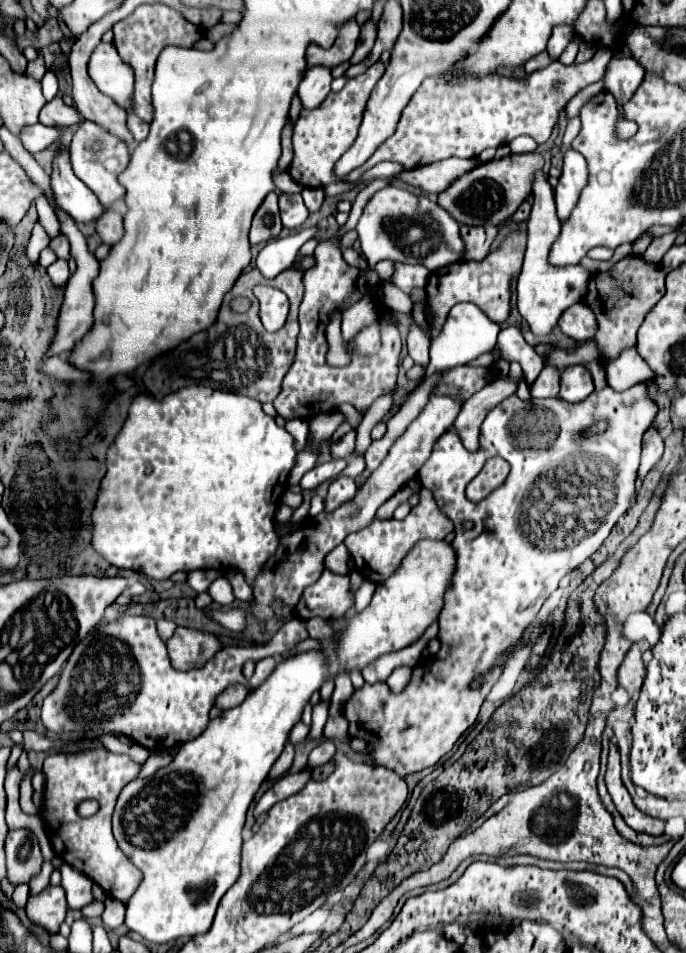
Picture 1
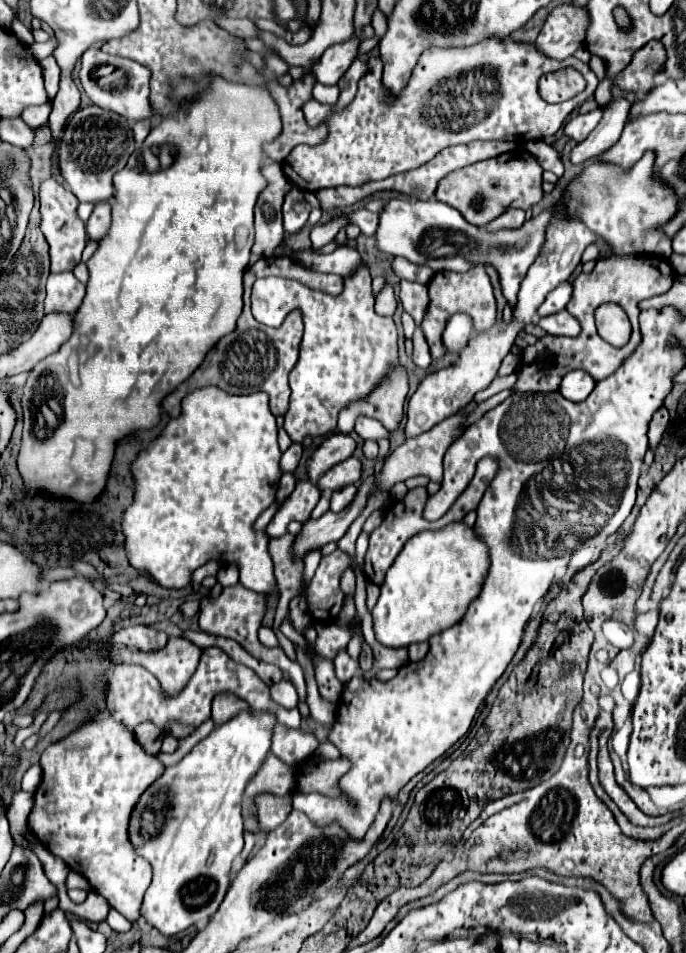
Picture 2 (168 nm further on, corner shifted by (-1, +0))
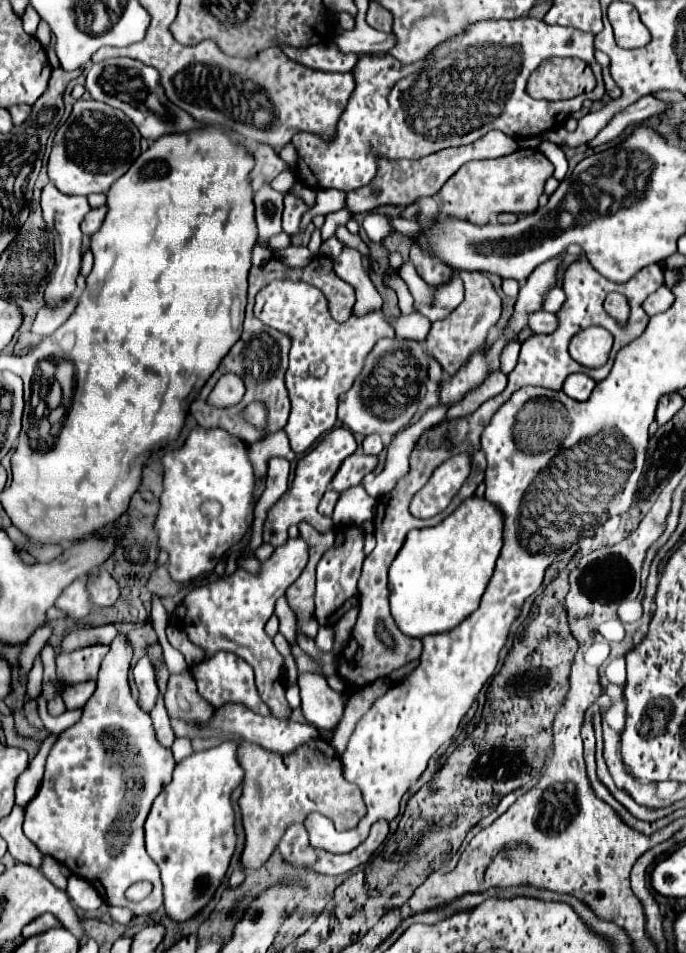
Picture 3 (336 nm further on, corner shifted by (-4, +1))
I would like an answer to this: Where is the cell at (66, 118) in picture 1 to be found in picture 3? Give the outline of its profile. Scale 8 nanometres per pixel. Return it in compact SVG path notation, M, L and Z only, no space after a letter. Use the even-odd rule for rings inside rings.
M14 105L14 107L10 107L8 111L10 111L10 115L12 115L14 125L22 125L22 123L30 117L32 107L30 107L30 105Z

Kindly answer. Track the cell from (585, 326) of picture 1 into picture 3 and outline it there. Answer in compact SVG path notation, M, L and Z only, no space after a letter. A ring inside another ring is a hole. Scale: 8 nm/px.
M538 311L538 313L530 315L528 327L534 333L552 333L558 327L558 317L554 313L548 313L548 311Z

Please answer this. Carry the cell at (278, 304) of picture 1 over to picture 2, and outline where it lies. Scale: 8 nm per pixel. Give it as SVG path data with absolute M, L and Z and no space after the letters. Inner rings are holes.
M365 266L359 272L345 280L345 292L339 296L329 296L325 292L315 292L303 286L297 280L267 276L257 279L252 287L251 311L255 320L265 326L279 326L291 310L301 310L305 322L305 334L301 340L301 356L295 368L289 374L291 386L291 406L285 414L285 432L293 442L303 444L305 436L325 436L327 432L335 432L337 414L349 402L367 396L375 384L391 370L391 364L397 360L397 328L393 318L379 316L375 312L375 296L371 288L371 276Z

